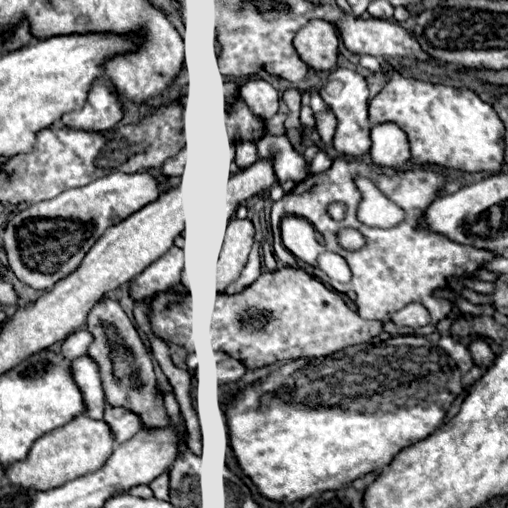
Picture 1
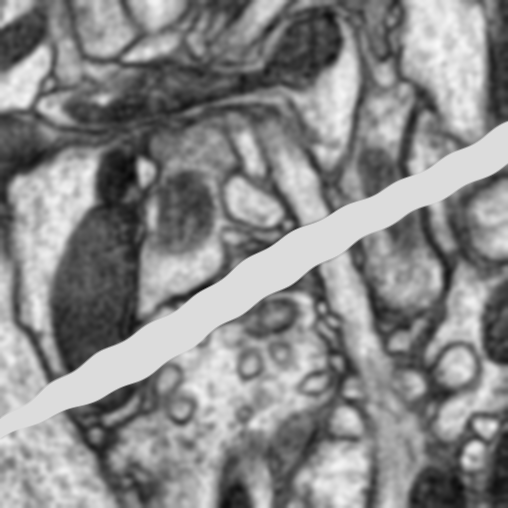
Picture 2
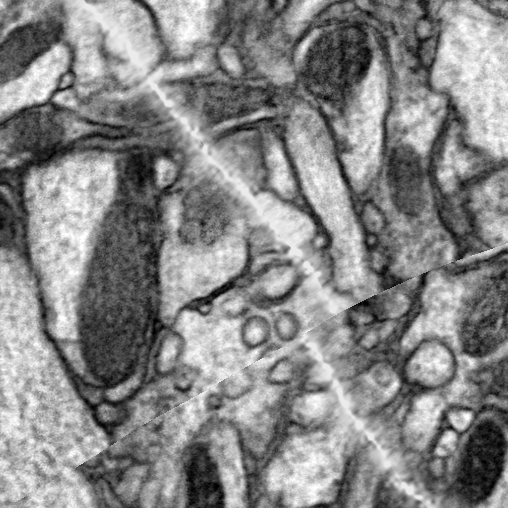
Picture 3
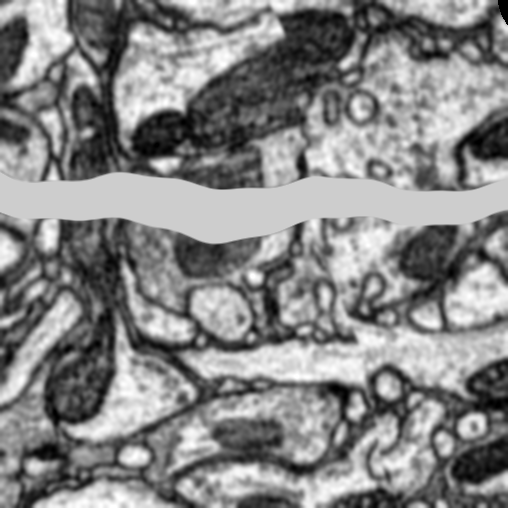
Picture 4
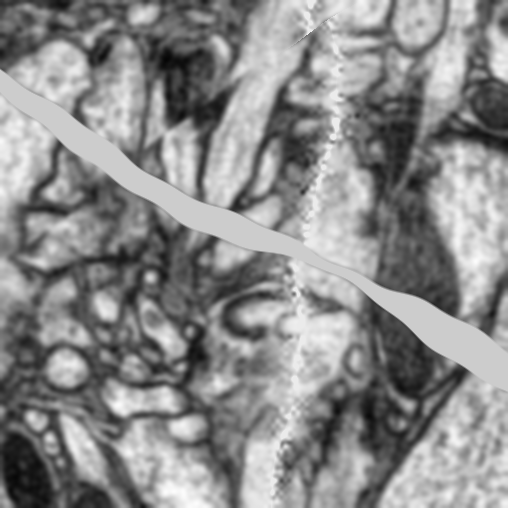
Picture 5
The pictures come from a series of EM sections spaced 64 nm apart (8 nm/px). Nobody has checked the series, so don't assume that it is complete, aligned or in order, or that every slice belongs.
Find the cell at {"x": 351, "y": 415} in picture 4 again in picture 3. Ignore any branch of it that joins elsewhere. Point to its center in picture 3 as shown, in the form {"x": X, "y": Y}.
{"x": 369, "y": 340}

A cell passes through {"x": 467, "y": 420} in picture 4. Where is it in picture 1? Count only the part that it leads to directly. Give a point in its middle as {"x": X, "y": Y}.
{"x": 382, "y": 9}

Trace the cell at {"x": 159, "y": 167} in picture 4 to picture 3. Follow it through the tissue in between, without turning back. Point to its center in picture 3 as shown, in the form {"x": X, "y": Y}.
{"x": 164, "y": 172}

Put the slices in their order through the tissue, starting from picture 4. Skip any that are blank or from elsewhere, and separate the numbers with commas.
4, 2, 3, 1, 5

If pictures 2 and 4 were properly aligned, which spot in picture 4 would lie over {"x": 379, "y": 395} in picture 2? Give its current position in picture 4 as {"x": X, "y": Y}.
{"x": 397, "y": 347}

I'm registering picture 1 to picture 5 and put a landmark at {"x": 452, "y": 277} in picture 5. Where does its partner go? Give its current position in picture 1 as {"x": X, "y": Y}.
{"x": 380, "y": 407}

